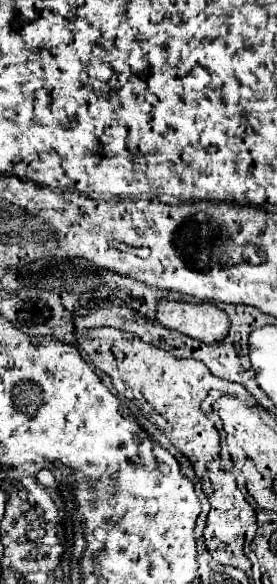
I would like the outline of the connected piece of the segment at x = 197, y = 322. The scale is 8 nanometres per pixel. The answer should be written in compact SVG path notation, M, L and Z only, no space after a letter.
M160 299L156 307L156 319L178 333L214 345L228 335L228 315L212 303L188 303Z

